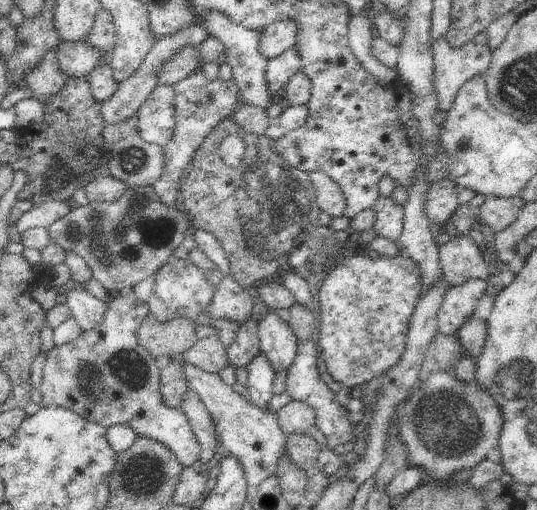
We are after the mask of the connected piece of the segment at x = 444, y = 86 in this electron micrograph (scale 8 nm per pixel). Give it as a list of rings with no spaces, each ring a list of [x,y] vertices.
[[[445,37],[432,43],[431,47],[434,54],[435,91],[441,110],[448,112],[463,84],[489,68],[492,50],[488,44],[481,45],[472,40],[454,47]]]

